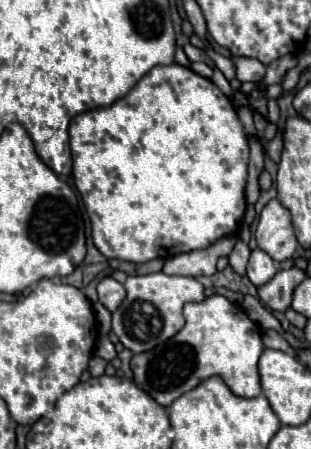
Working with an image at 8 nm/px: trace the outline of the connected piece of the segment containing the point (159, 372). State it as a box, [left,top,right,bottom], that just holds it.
[131,295,263,407]

